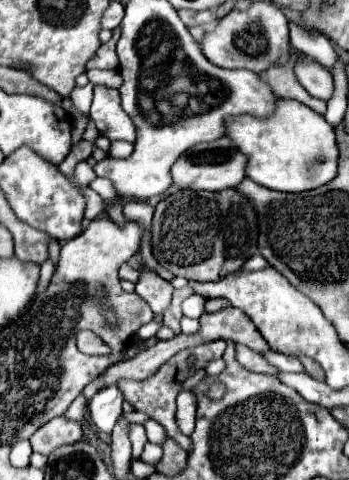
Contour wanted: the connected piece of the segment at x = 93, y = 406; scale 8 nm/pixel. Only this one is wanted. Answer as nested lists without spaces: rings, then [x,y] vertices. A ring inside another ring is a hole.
[[[108,386],[108,390],[100,390],[90,402],[90,422],[102,432],[102,434],[112,434],[112,428],[116,420],[122,416],[122,402],[124,396],[116,386]]]

